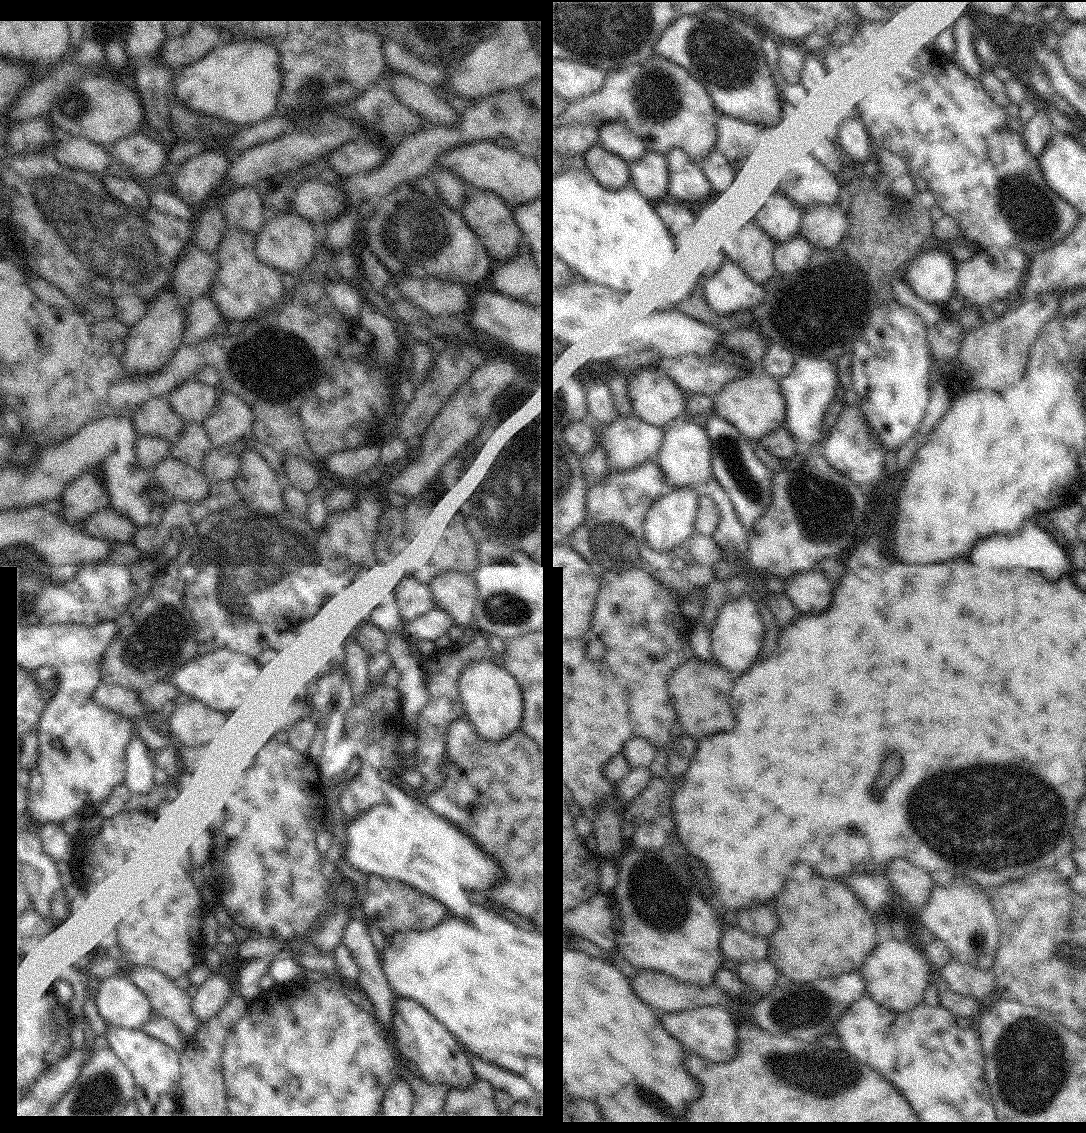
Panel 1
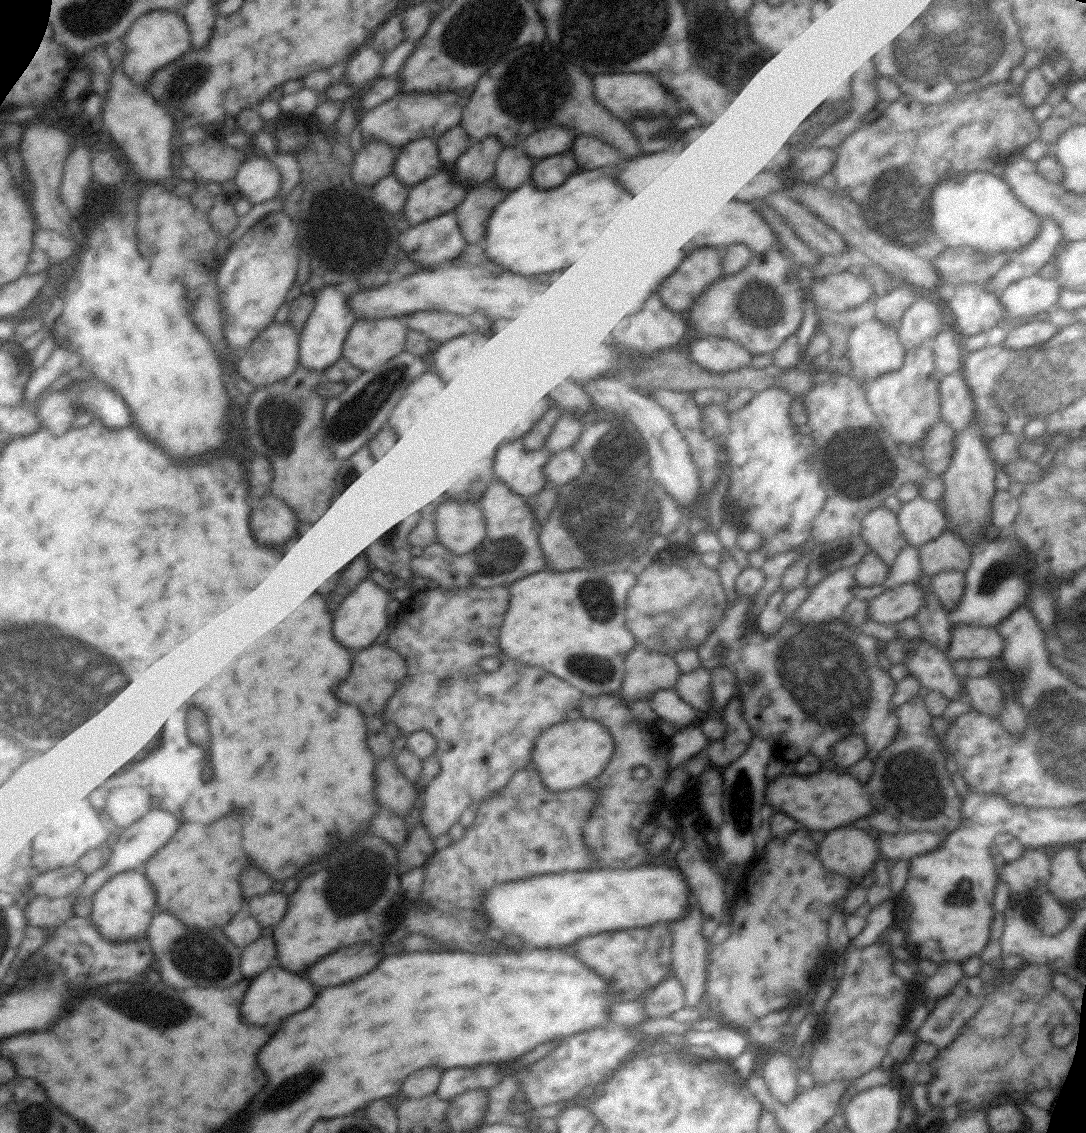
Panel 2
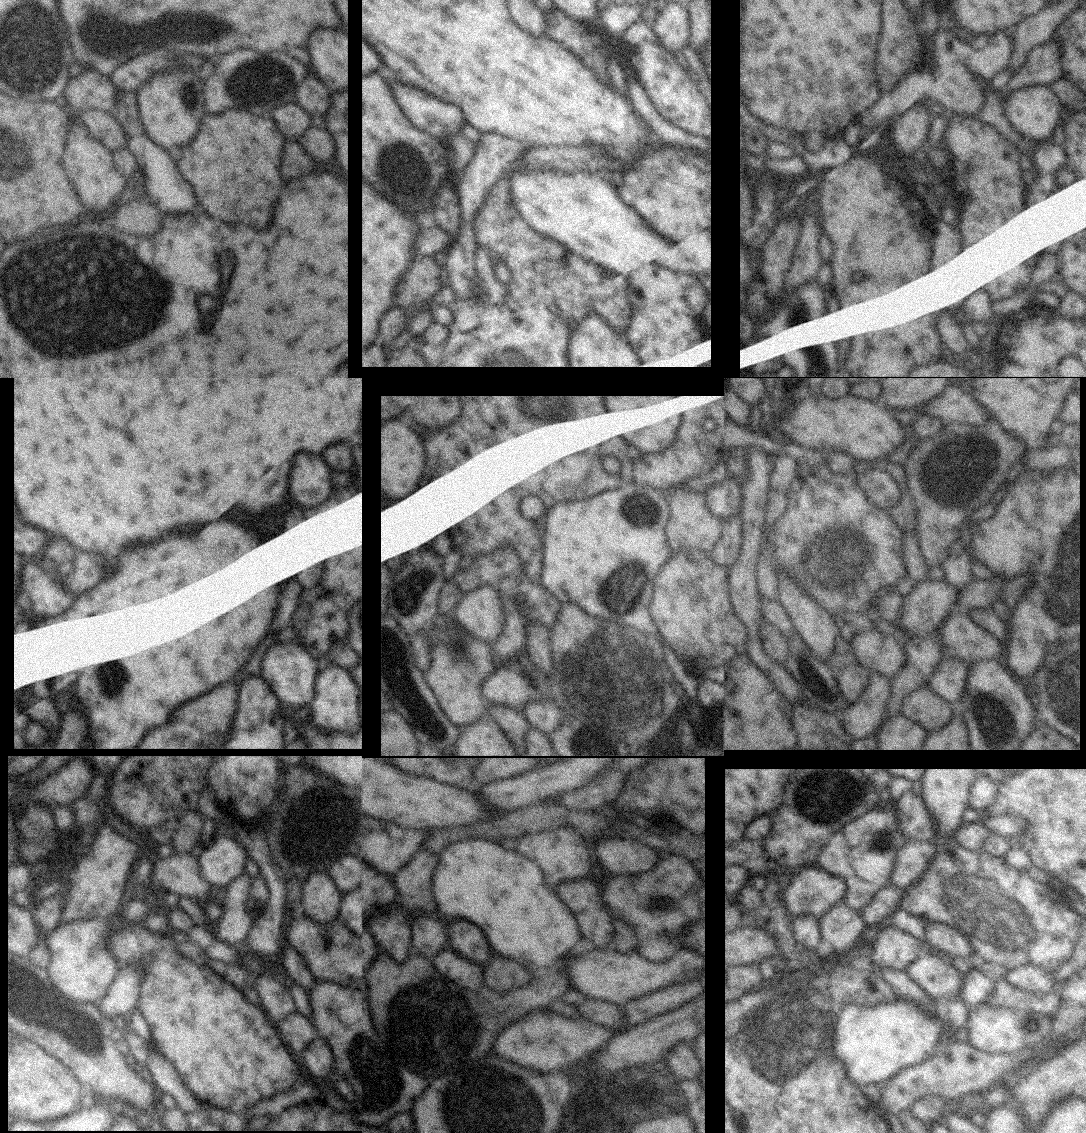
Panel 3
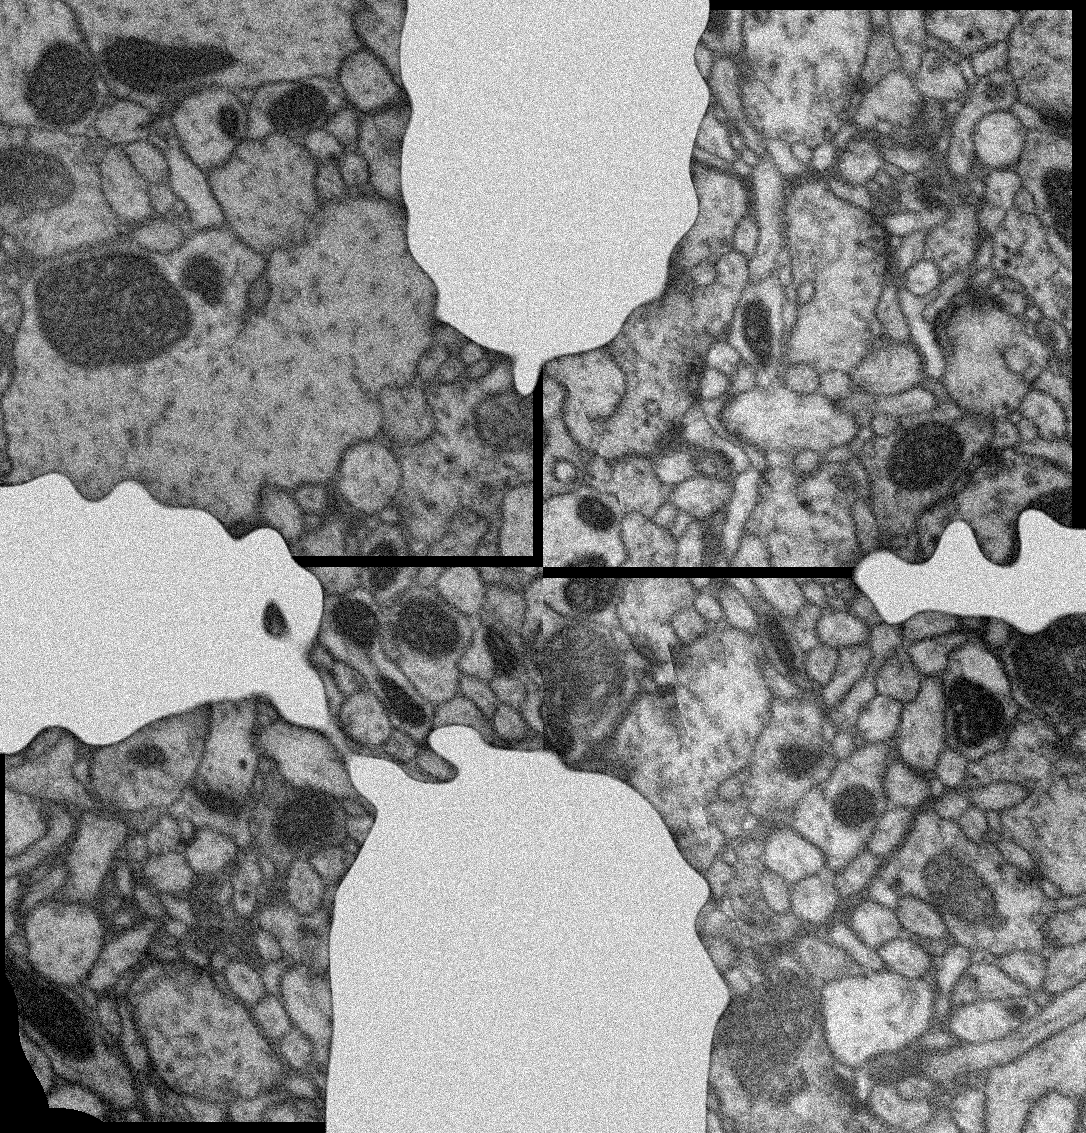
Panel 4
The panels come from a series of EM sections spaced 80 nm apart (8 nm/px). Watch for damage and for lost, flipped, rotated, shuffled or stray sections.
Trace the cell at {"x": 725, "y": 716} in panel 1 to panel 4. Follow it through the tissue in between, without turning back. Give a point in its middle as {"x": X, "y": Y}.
{"x": 408, "y": 418}

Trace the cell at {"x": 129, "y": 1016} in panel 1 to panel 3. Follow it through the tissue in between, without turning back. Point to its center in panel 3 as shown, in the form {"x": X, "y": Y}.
{"x": 1035, "y": 111}

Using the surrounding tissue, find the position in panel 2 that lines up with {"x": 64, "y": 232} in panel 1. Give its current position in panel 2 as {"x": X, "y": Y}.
{"x": 1085, "y": 390}

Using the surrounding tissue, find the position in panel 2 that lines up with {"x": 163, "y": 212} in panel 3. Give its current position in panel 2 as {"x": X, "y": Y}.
{"x": 140, "y": 817}

